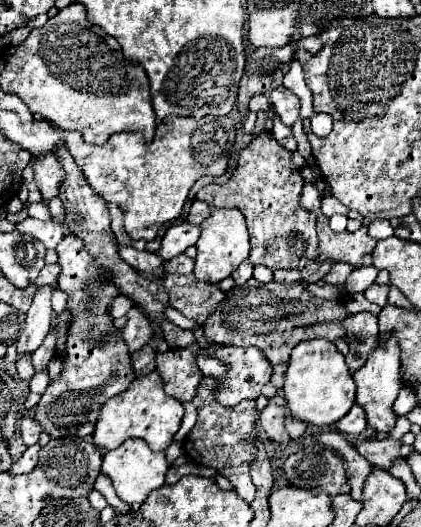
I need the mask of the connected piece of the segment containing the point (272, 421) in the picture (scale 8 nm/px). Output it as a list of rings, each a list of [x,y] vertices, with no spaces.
[[[276,395],[270,399],[270,403],[260,411],[260,425],[266,431],[268,439],[276,443],[288,443],[290,435],[284,429],[284,419],[286,419],[286,399],[282,395]]]

